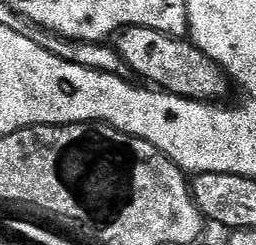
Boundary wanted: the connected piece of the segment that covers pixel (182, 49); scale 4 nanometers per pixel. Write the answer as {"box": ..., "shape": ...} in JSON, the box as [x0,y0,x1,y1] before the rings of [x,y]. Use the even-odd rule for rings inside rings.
{"box":[113,26,228,104],"shape":[[[131,26],[114,39],[113,47],[116,53],[119,54],[124,67],[128,71],[131,69],[137,77],[144,78],[147,81],[144,83],[156,91],[164,94],[175,94],[188,102],[201,102],[204,104],[218,103],[223,100],[218,98],[223,98],[227,94],[228,79],[220,73],[214,62],[210,62],[199,49],[183,38],[171,38],[167,34],[153,32],[153,28]]]}

